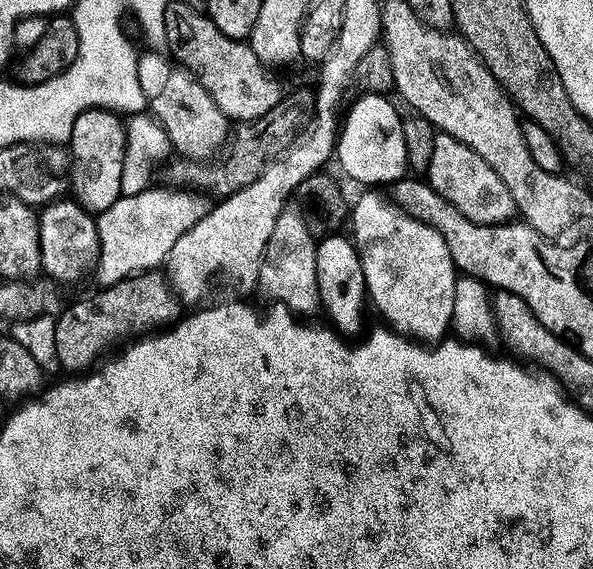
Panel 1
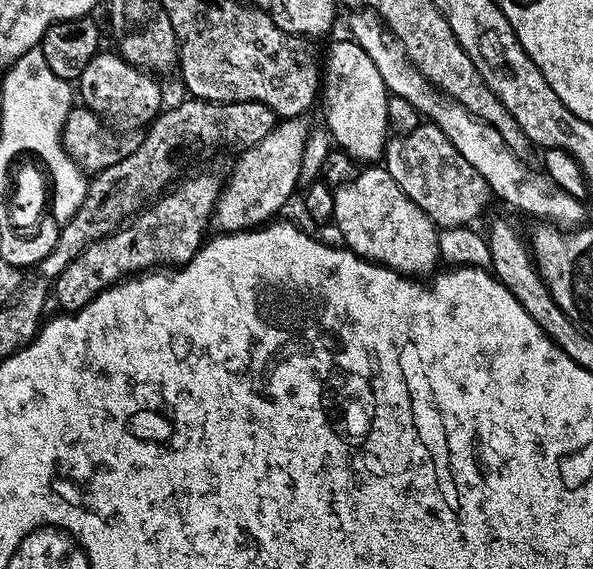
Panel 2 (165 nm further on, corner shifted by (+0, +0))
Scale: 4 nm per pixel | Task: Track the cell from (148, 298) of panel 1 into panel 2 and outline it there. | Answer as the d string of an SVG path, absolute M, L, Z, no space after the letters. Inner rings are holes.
M204 172L201 176L192 176L178 184L148 206L153 208L146 209L144 213L141 211L123 226L86 245L61 270L60 275L54 280L54 295L61 309L83 308L87 301L95 300L97 292L105 292L129 274L152 270L157 266L183 266L196 256L202 244L200 235L204 232L204 223L209 223L216 207L216 200L220 196L222 180Z

